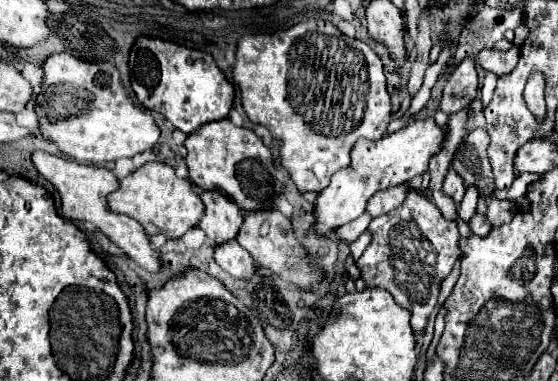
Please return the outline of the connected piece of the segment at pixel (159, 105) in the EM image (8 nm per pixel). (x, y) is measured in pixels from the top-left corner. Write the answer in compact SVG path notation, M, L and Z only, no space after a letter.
M139 36L129 52L131 88L141 106L163 114L175 128L185 134L195 132L199 126L227 118L233 104L233 84L225 80L213 56L189 50L175 42Z

